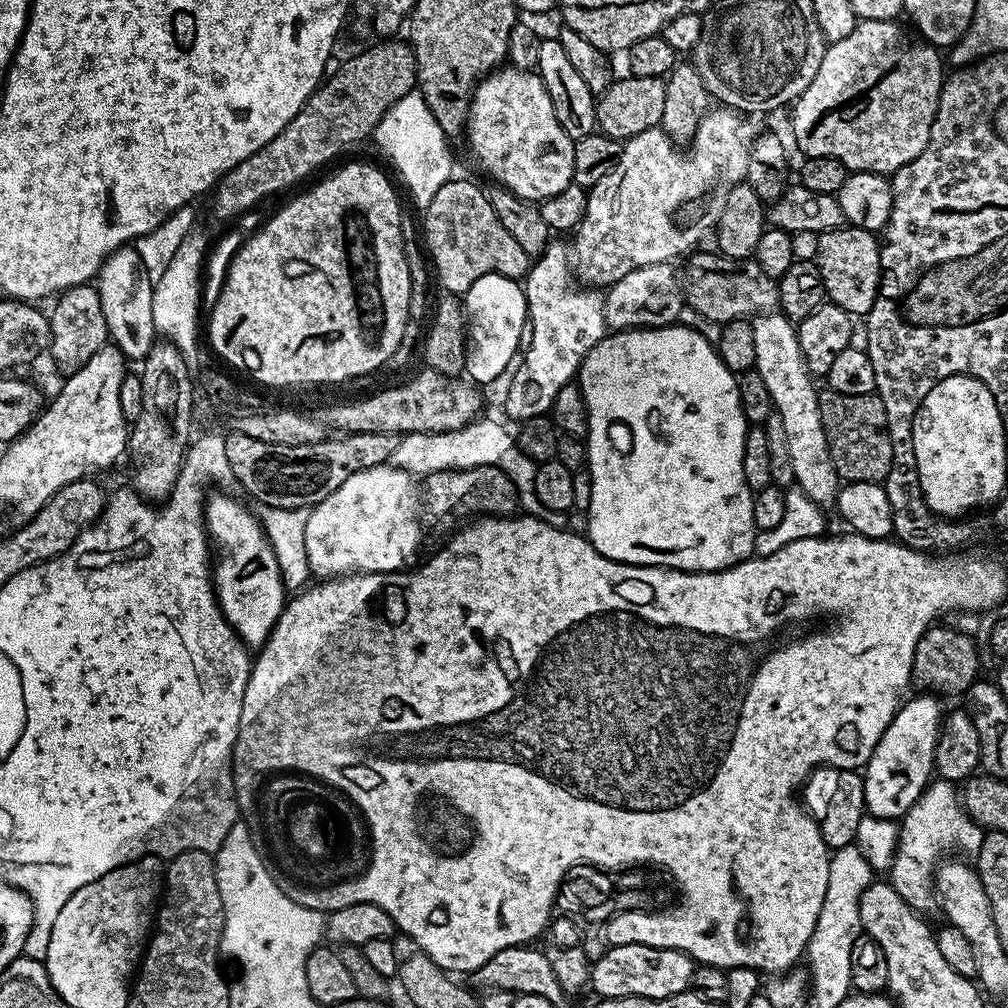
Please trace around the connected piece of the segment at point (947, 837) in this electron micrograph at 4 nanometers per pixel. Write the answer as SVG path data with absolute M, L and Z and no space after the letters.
M939 778L933 779L924 789L914 806L902 817L898 829L899 844L886 876L892 888L902 894L905 902L924 914L934 904L934 873L938 861L945 855L943 852L957 844L962 851L975 854L979 852L986 832L965 812L957 785Z

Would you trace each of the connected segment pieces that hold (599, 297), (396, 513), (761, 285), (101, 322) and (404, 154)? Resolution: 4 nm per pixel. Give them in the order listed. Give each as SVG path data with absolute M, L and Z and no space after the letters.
M549 243L548 248L529 267L522 284L528 299L527 323L532 328L528 349L520 365L511 373L508 393L504 396L504 412L515 422L523 422L551 413L552 403L562 386L577 379L587 354L609 331L604 317L604 292L591 286L581 286L574 275L570 248Z
M379 464L370 470L350 474L334 494L322 498L309 511L306 522L306 558L310 562L312 576L335 578L354 572L398 572L413 563L420 548L422 525L418 513L422 508L422 492L415 475L393 468L391 464Z
M716 250L700 251L693 251L687 257L689 260L684 272L682 268L682 295L687 307L696 311L699 317L715 326L723 326L731 320L777 311L780 303L777 281L768 277L755 259L734 261L728 256L721 256Z
M91 283L79 284L59 293L52 312L48 316L50 322L50 346L48 352L56 363L56 368L61 372L61 377L73 376L98 350L102 350L110 340L108 327L106 326L106 314L102 314L102 302L100 295Z
M419 91L408 92L398 98L398 102L390 106L390 110L386 110L376 127L375 140L377 146L392 159L393 166L400 171L413 202L418 206L417 209L428 208L434 194L442 190L447 180L453 179L452 152L448 149L449 137L442 130L442 126L438 126L438 118L434 118L430 106L426 106Z

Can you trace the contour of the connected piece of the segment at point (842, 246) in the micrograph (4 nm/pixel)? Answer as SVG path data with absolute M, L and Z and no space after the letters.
M843 226L819 233L818 254L815 262L818 270L822 270L822 282L826 282L826 297L831 303L837 304L842 310L846 310L853 318L867 317L868 311L874 306L876 295L880 292L880 246L881 241L873 233Z

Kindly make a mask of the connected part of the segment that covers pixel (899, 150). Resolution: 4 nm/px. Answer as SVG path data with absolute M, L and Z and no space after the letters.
M860 20L846 38L825 47L814 82L790 108L792 136L805 157L829 156L838 158L852 172L891 174L922 154L930 138L930 126L934 126L946 71L940 65L941 53L933 45L898 25L896 20Z

